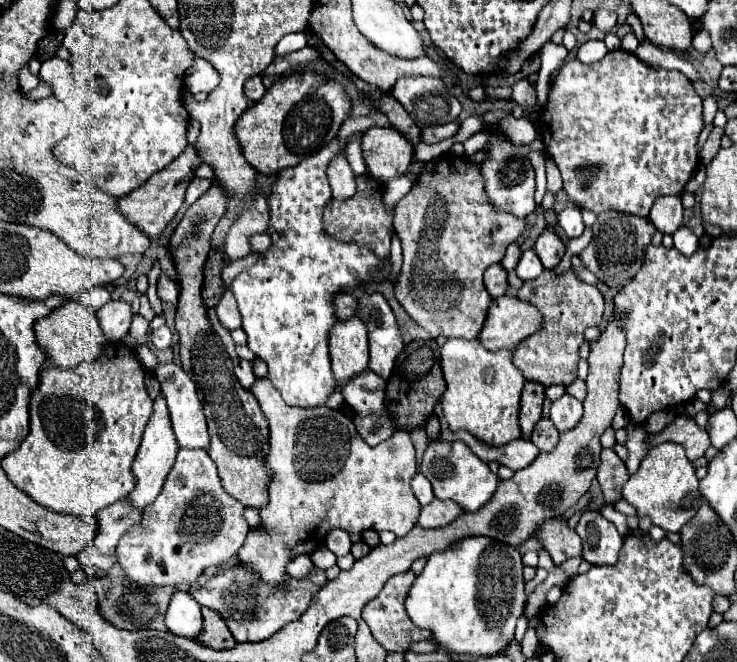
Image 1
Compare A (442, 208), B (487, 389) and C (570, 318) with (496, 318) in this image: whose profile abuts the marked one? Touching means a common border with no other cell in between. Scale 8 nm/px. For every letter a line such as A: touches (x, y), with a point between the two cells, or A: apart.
A: touches (485, 318)
B: touches (492, 350)
C: touches (539, 312)

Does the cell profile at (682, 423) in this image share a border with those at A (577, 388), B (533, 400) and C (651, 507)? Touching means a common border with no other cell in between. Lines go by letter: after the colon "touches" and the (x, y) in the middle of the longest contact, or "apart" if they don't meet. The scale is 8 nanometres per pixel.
A: apart
B: apart
C: touches (679, 444)

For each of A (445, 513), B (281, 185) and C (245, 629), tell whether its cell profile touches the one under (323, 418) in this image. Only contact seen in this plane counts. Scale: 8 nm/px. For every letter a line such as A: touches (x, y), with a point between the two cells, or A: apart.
A: touches (419, 514)
B: touches (286, 402)
C: touches (259, 574)

